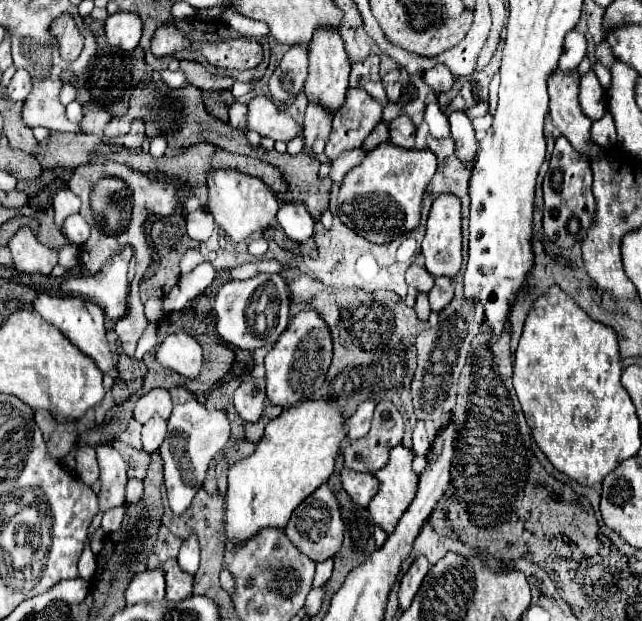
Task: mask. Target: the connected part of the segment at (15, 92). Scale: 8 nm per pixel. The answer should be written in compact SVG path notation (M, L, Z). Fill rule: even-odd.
M18 69L8 85L8 97L14 101L24 101L30 95L30 89L32 89L30 73L26 73L24 69Z

